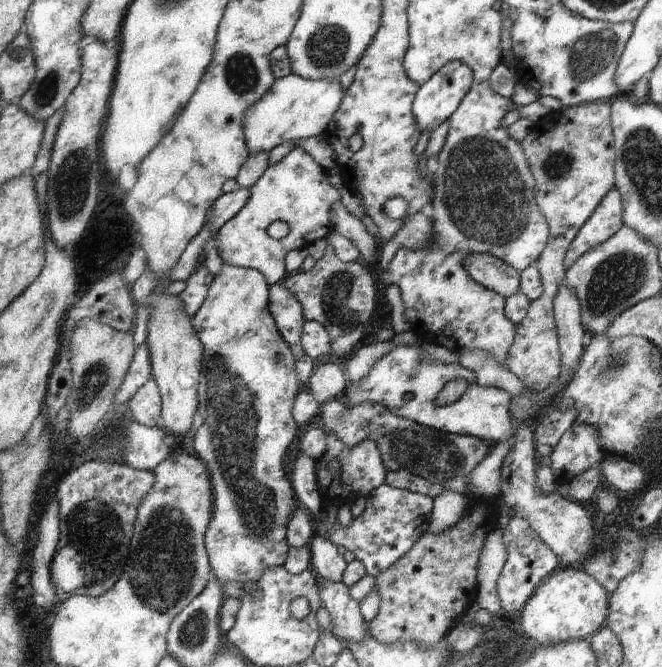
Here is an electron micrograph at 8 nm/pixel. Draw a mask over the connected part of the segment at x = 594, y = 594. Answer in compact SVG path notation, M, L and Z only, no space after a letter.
M566 566L565 570L538 585L524 604L520 615L523 632L540 644L589 639L607 620L609 594L593 577L580 568Z

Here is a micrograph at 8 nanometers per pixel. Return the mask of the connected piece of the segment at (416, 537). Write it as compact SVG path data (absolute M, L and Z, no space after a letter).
M385 483L366 497L366 508L350 527L336 523L329 532L329 540L337 547L352 552L362 562L367 575L376 577L404 557L430 528L433 498Z

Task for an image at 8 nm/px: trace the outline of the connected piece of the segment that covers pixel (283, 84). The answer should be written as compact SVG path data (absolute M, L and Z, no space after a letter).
M291 73L277 79L268 93L244 116L243 133L248 151L271 152L280 144L324 135L336 110L343 104L345 91L338 78L311 80Z

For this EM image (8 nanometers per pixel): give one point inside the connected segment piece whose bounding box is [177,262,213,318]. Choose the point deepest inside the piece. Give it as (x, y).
(197, 285)

